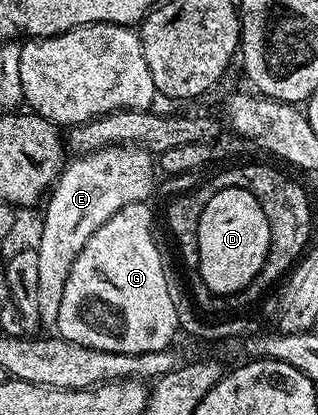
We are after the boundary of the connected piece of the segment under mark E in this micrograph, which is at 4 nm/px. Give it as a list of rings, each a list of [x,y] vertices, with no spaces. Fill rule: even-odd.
[[[111,144],[108,148],[102,148],[96,152],[76,155],[74,159],[72,164],[70,161],[60,172],[58,180],[55,181],[46,197],[47,209],[42,209],[41,212],[43,220],[41,240],[35,248],[37,254],[37,314],[40,325],[47,330],[54,329],[59,323],[65,282],[69,282],[69,270],[77,254],[85,250],[85,242],[89,242],[89,238],[93,238],[95,231],[105,222],[109,222],[109,218],[113,218],[117,210],[130,204],[150,201],[151,191],[155,188],[155,176],[157,177],[157,168],[153,163],[152,153],[134,144]]]

